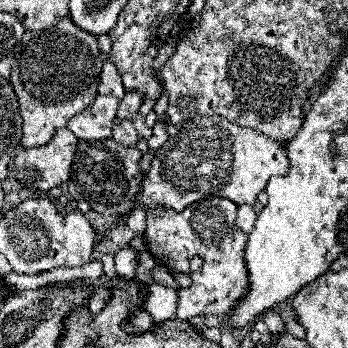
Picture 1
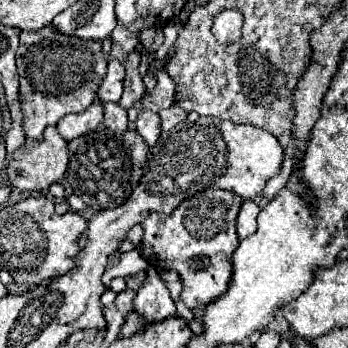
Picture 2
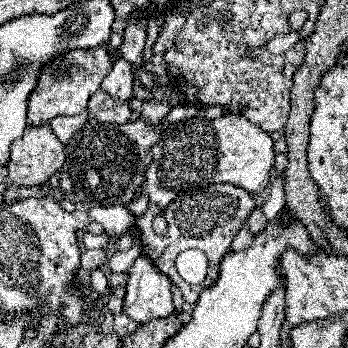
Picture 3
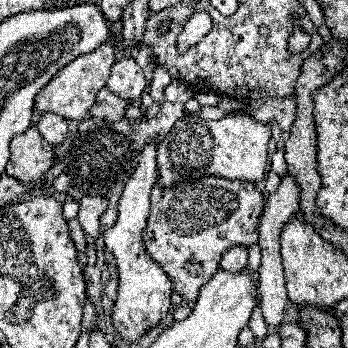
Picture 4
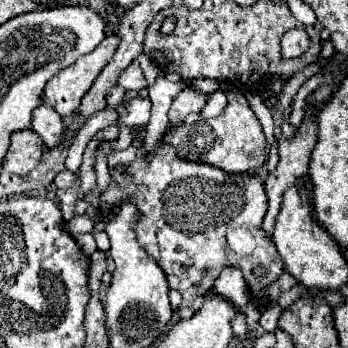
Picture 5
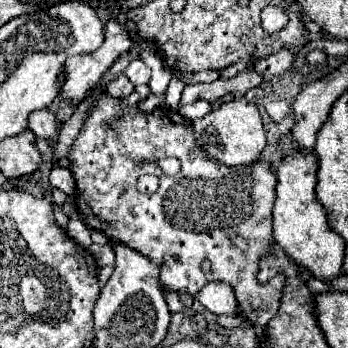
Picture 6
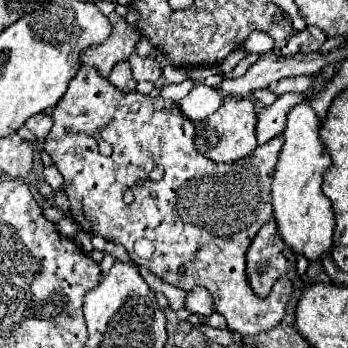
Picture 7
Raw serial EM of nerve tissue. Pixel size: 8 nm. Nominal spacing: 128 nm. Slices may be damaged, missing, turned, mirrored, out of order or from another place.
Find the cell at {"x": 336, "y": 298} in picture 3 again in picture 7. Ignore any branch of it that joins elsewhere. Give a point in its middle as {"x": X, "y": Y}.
{"x": 304, "y": 218}

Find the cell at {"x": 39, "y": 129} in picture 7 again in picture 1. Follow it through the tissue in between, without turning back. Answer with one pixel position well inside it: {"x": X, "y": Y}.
{"x": 97, "y": 123}

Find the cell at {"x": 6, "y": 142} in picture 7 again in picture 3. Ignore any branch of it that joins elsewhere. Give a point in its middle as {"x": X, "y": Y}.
{"x": 42, "y": 153}

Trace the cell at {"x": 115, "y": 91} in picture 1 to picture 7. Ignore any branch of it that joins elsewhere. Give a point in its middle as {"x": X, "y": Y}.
{"x": 145, "y": 69}

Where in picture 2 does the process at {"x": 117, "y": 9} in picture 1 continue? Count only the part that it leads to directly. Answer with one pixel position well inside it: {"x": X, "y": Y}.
{"x": 94, "y": 18}

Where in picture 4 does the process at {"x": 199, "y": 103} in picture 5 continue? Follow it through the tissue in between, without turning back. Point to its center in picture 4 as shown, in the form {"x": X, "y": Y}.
{"x": 103, "y": 156}

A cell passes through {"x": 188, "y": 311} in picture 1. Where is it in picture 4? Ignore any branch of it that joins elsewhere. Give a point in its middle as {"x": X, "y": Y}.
{"x": 201, "y": 220}

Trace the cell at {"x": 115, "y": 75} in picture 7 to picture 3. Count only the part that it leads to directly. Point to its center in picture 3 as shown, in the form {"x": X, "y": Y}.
{"x": 116, "y": 111}

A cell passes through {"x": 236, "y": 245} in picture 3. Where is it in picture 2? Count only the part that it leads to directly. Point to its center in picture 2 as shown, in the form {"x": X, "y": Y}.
{"x": 247, "y": 220}

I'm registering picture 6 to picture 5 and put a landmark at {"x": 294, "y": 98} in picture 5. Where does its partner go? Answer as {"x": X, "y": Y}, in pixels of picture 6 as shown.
{"x": 294, "y": 98}

